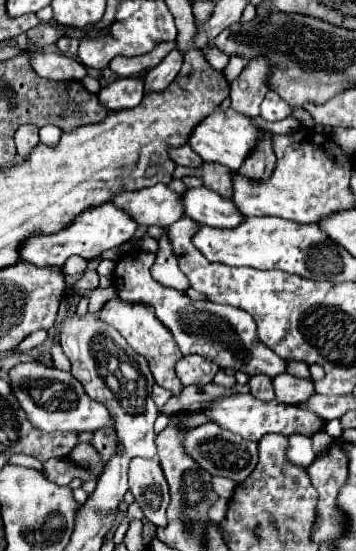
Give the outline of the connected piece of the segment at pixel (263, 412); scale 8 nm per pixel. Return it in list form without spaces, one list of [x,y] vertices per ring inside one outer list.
[[[230,395],[224,399],[216,399],[212,403],[204,403],[206,415],[210,421],[216,421],[220,427],[226,427],[232,433],[242,435],[244,439],[250,441],[260,441],[266,433],[280,433],[280,435],[314,435],[324,427],[324,421],[318,419],[318,415],[310,411],[302,411],[298,405],[288,405],[288,403],[262,403],[254,399],[252,395]]]

